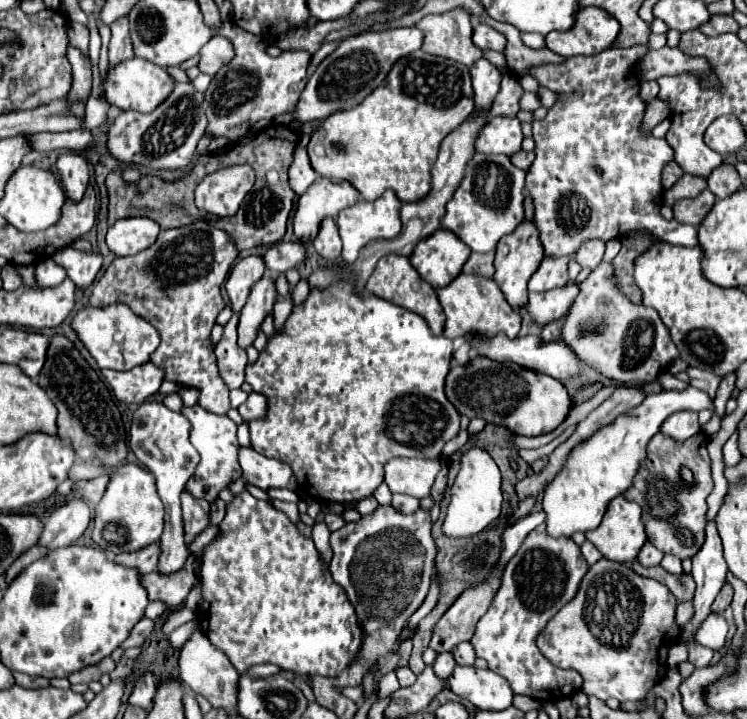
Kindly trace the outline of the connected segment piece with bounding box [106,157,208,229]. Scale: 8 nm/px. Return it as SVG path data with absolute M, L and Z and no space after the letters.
M200 157L196 161L196 167L190 175L176 183L164 183L162 179L154 175L146 175L140 179L138 185L128 185L122 181L120 173L110 173L106 177L106 189L108 189L108 225L114 225L116 219L124 217L148 217L154 219L162 229L174 229L192 225L196 221L206 219L206 213L198 211L194 205L194 189L200 183L200 175L208 175L208 159Z

